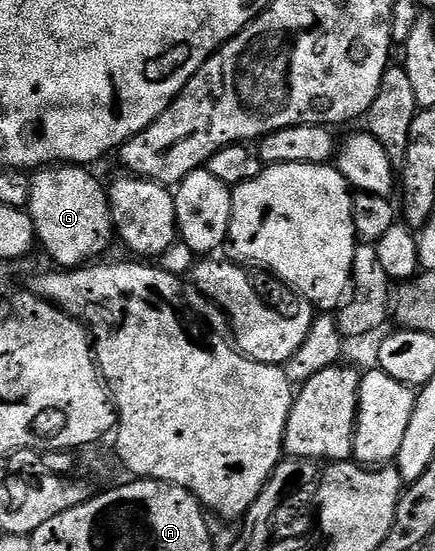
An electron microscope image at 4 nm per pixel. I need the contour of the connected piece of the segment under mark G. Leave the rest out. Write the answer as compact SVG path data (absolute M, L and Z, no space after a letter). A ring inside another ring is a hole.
M48 165L43 169L37 170L35 174L31 176L32 180L32 192L30 193L30 201L27 205L28 216L34 221L34 229L36 230L36 237L39 246L42 248L44 246L44 251L53 259L55 266L60 269L75 269L88 264L93 261L99 260L100 255L108 247L108 242L113 242L114 239L114 228L112 225L112 211L108 207L108 192L106 190L105 184L99 183L94 176L91 175L89 168L84 165Z

